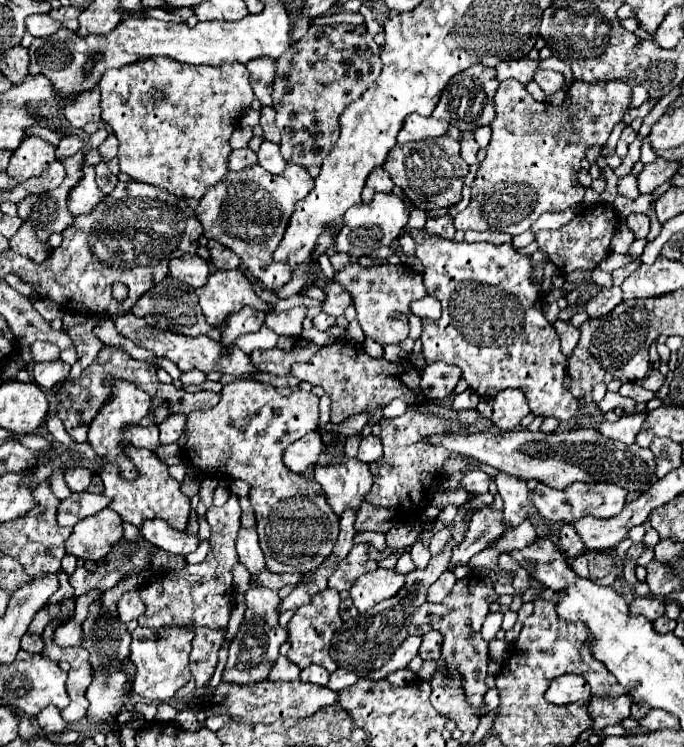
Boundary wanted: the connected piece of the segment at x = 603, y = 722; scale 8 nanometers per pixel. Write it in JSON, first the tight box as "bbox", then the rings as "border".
{"bbox":[587,695,631,731],"border":[[[623,695],[619,699],[591,699],[587,713],[593,719],[593,731],[601,731],[609,725],[619,725],[631,713],[631,697]]]}

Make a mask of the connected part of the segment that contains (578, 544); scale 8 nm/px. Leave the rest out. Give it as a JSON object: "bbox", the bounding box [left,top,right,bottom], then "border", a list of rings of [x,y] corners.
{"bbox":[559,525,585,559],"border":[[[563,525],[563,527],[561,527],[559,547],[561,547],[561,551],[563,551],[569,559],[573,559],[573,557],[579,555],[581,551],[585,551],[585,545],[583,545],[583,541],[581,541],[581,537],[577,535],[577,531],[575,531],[573,525]]]}

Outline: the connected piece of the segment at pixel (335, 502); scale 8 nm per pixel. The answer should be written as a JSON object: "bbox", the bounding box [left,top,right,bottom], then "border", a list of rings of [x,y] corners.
{"bbox":[315,445,373,517],"border":[[[333,445],[331,455],[331,465],[315,465],[315,481],[321,485],[333,513],[341,517],[347,509],[359,511],[361,501],[371,489],[373,475],[369,465],[347,459],[343,455],[343,445]]]}

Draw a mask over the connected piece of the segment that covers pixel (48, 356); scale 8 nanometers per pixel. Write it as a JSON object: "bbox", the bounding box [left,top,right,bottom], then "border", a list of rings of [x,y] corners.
{"bbox":[31,343,59,363],"border":[[[33,343],[31,345],[31,353],[33,353],[33,361],[41,363],[41,361],[57,361],[59,359],[59,347],[55,347],[53,343]]]}

